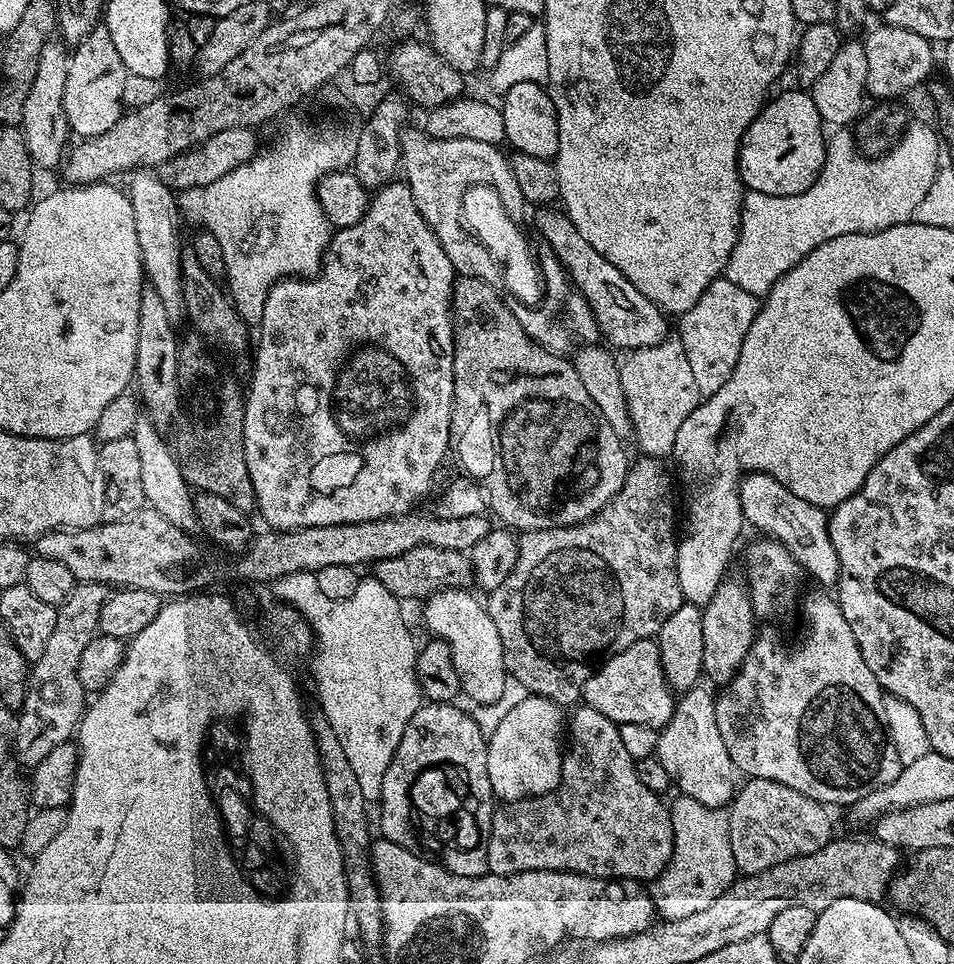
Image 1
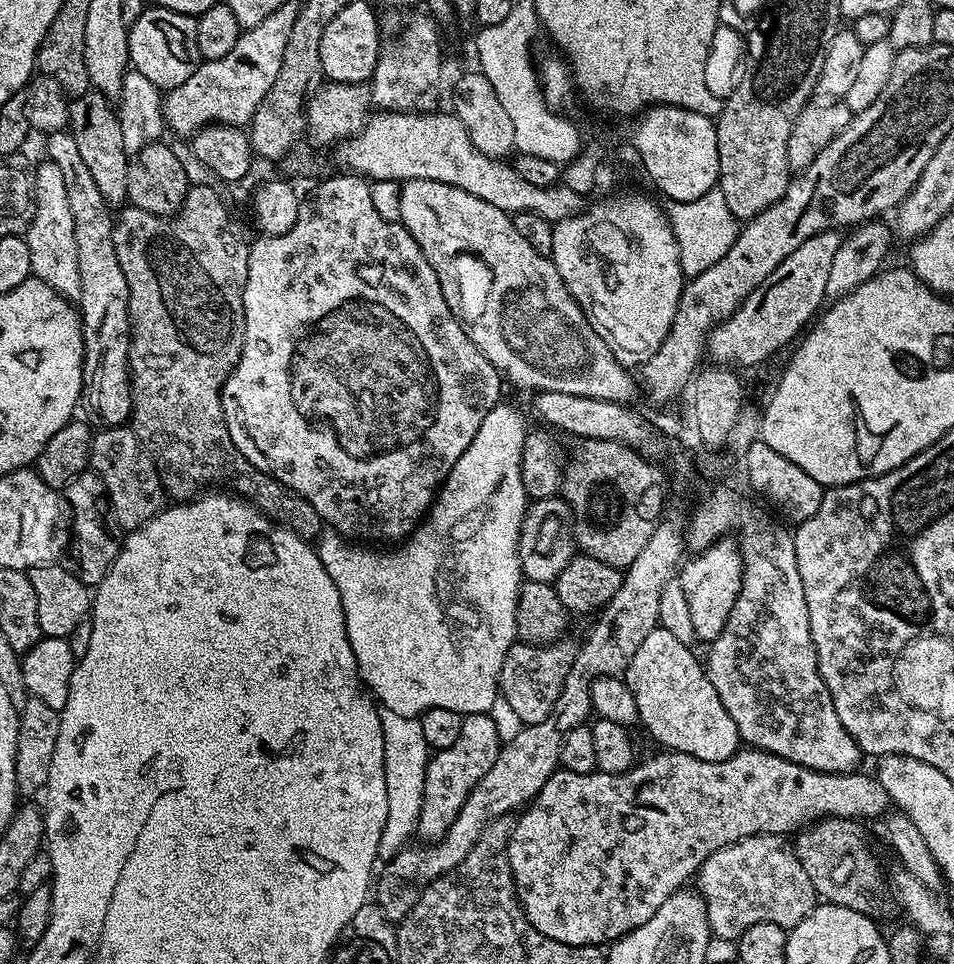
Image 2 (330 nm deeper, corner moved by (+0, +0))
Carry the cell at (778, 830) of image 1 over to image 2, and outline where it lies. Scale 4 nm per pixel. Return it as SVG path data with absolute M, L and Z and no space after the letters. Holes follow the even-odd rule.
M747 836L722 850L714 850L706 858L706 862L698 873L698 891L706 902L708 925L712 927L713 937L735 942L750 926L758 922L774 922L785 930L791 930L802 918L810 915L818 903L814 886L810 882L806 870L802 870L802 862L798 862L796 849L787 844L784 836Z

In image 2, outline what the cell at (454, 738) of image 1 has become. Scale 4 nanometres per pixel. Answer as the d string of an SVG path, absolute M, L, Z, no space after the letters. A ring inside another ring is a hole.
M479 712L473 716L464 716L462 734L458 742L454 742L454 746L439 749L429 759L422 810L415 830L415 835L421 841L439 840L446 834L446 830L452 825L466 798L471 794L472 787L484 777L490 766L494 766L494 758L498 758L501 747L497 727L488 714Z

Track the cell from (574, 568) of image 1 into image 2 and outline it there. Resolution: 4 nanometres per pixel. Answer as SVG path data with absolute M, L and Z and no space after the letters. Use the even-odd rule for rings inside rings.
M561 638L551 644L526 644L517 642L506 650L506 658L500 671L499 695L510 702L510 707L518 714L523 725L542 722L550 714L558 694L570 674L570 666L576 657L577 641Z

